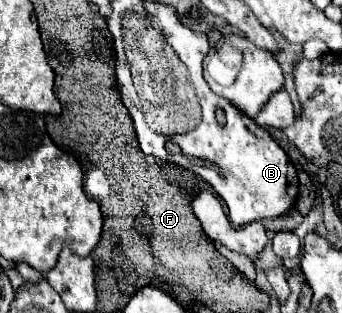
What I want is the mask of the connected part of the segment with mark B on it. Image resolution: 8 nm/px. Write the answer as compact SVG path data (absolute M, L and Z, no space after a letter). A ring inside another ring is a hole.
M202 68L194 70L194 94L196 94L196 98L200 102L202 116L214 116L216 108L222 108L224 114L226 114L226 124L224 126L220 126L214 120L202 120L200 122L200 128L214 128L214 132L216 130L220 132L220 138L216 138L216 144L218 144L216 156L214 156L214 148L208 152L212 156L202 154L202 158L214 162L218 166L218 170L214 172L214 178L210 178L208 168L198 170L198 168L190 166L188 162L182 162L180 160L182 156L172 156L172 162L180 164L182 168L192 170L198 176L202 176L218 192L218 196L230 208L228 216L230 216L230 220L232 220L232 224L236 228L240 228L240 226L244 226L248 222L256 222L256 220L262 220L262 218L274 218L274 216L282 216L284 212L288 212L294 206L296 196L298 196L298 170L294 168L294 164L290 162L286 152L252 118L244 116L228 100L216 96L208 88L208 84L206 84L206 80L202 76Z

